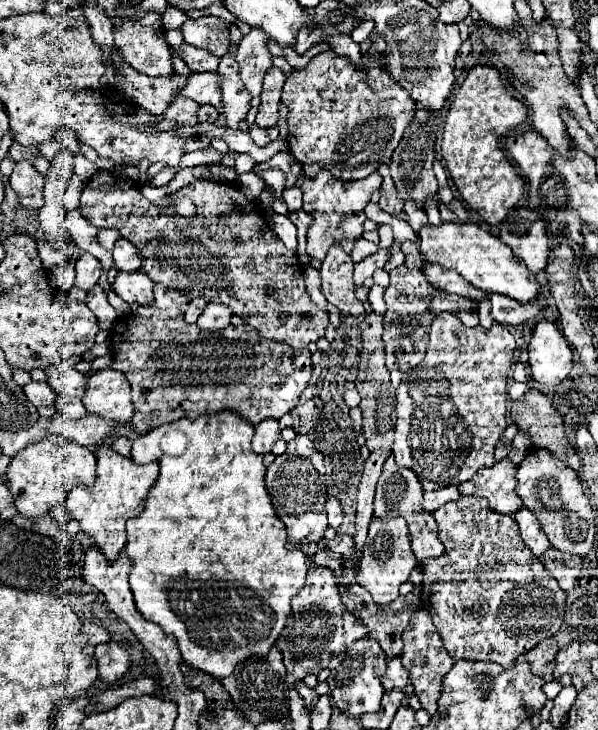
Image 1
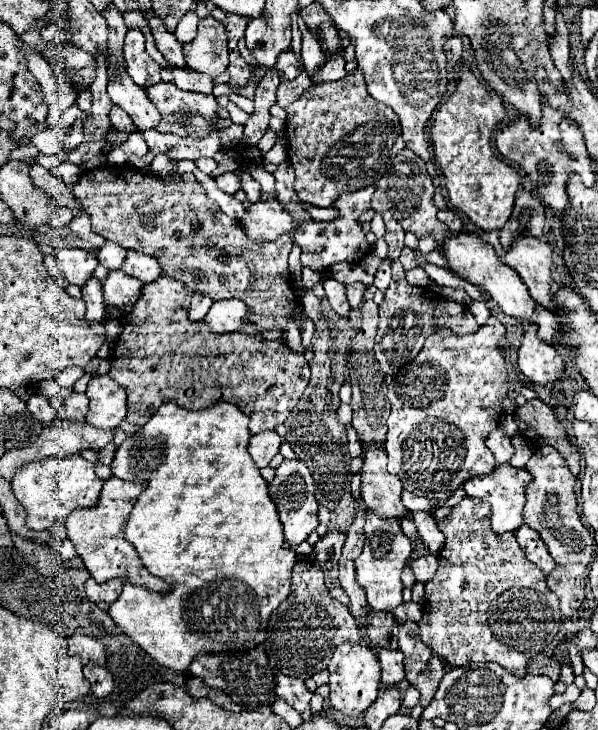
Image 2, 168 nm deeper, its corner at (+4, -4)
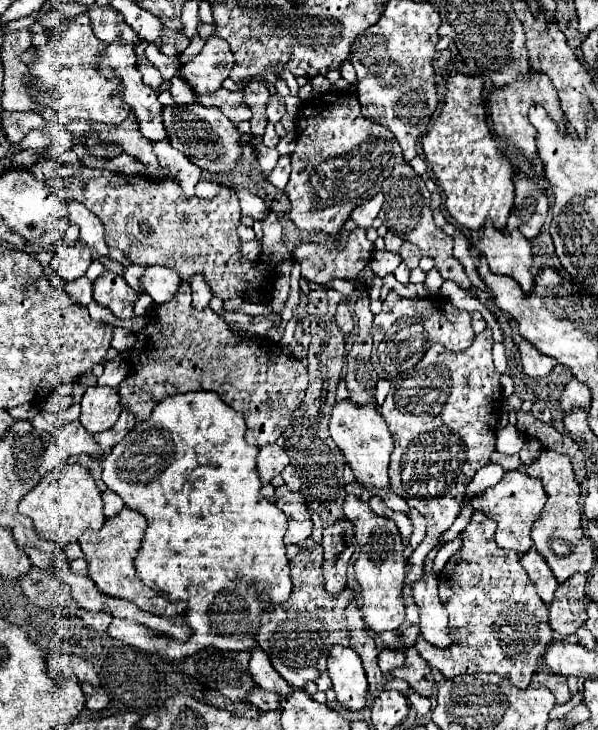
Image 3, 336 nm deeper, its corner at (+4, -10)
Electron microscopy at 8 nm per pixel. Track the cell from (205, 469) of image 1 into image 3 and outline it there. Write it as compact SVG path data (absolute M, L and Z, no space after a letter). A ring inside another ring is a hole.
M187 392L187 394L175 394L175 396L167 396L165 400L161 400L151 418L147 422L141 422L137 424L119 444L113 446L111 454L103 460L103 482L107 484L107 488L111 488L113 492L117 492L123 502L131 508L137 508L145 518L147 518L147 530L145 530L145 536L141 540L141 548L137 552L137 558L135 558L135 570L137 570L137 576L149 586L149 588L155 588L159 592L163 592L167 598L171 600L185 600L189 606L183 614L183 620L189 624L189 628L193 630L193 634L189 636L187 642L181 642L181 644L159 644L159 634L153 634L151 628L139 624L139 622L129 622L127 618L113 618L113 624L107 628L107 634L113 636L113 638L119 638L121 642L129 644L129 646L135 646L135 648L141 648L153 656L159 656L161 660L165 662L173 662L173 660L181 660L181 658L187 658L195 652L199 652L201 648L205 646L213 646L213 648L219 648L219 650L249 650L257 644L255 636L257 636L257 630L261 626L261 614L273 606L273 604L283 604L289 594L291 594L291 576L289 576L289 560L285 556L285 544L283 544L283 536L285 536L285 530L287 530L287 518L285 514L277 508L275 502L267 500L261 496L261 480L259 480L259 474L255 470L255 460L257 460L257 452L259 448L255 446L249 446L245 442L245 422L243 422L243 416L239 412L235 412L229 404L225 404L215 392Z

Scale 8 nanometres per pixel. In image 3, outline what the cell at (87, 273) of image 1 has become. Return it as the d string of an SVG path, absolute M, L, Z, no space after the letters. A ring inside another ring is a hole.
M61 246L51 260L51 268L65 282L71 282L71 280L85 276L91 262L93 262L93 258L91 258L91 250L87 246Z

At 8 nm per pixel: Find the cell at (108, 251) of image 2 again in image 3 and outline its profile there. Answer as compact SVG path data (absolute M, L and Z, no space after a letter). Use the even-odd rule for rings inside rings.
M129 264L129 266L125 266L125 274L123 274L123 278L125 278L137 292L143 292L143 290L139 290L139 274L143 274L143 270L145 270L145 268L141 268L141 266L137 266L137 264Z

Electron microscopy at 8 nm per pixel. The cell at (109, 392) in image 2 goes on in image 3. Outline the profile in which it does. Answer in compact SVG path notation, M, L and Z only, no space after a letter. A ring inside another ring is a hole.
M89 386L81 400L81 424L91 432L109 430L121 414L119 394L109 386Z

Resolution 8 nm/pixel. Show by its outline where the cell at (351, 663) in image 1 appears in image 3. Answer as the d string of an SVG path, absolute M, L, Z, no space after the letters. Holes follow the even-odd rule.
M337 648L327 658L327 672L333 680L337 702L347 712L359 712L367 704L369 682L365 678L363 664L351 648Z

